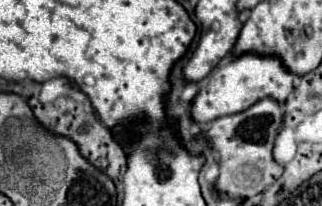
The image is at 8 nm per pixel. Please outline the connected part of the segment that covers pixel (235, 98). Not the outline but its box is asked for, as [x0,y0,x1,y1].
[191,54,295,124]

